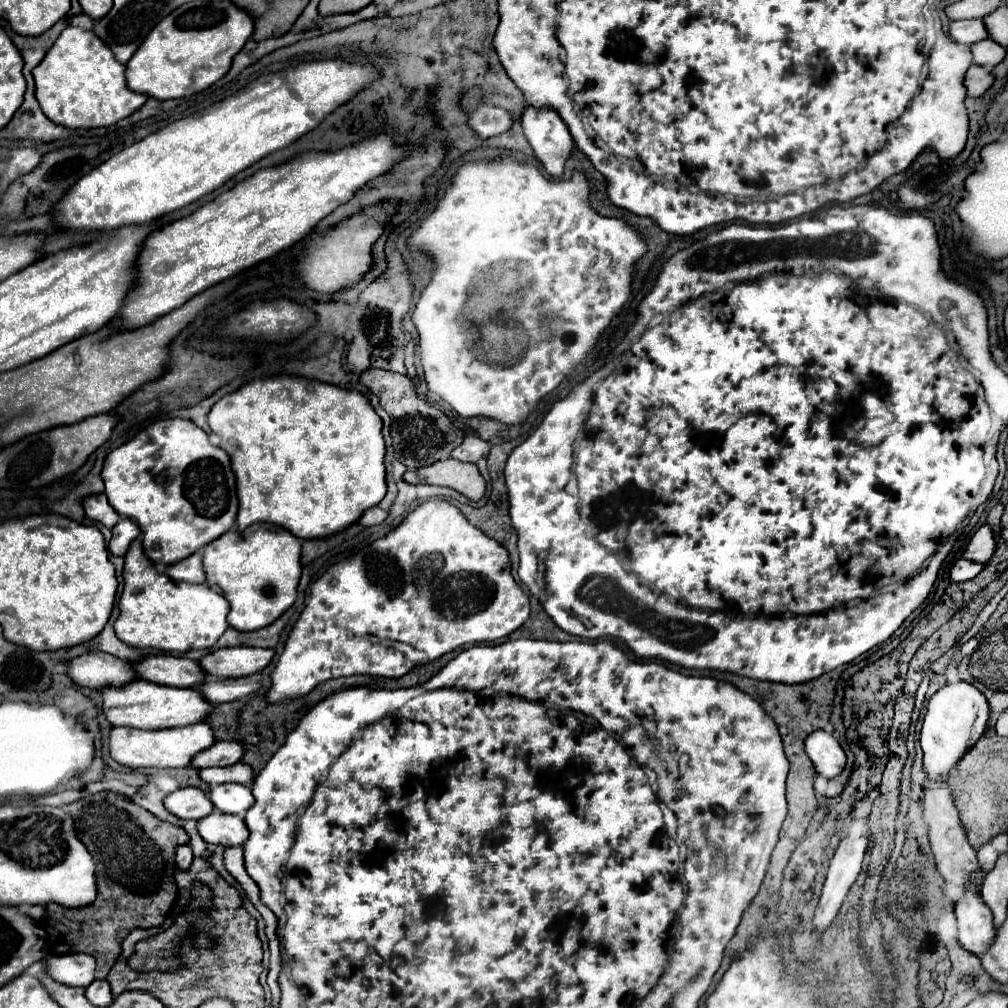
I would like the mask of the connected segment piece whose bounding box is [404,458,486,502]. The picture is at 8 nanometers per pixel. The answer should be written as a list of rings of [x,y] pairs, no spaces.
[[[454,458],[440,460],[432,466],[420,468],[416,472],[406,472],[404,482],[410,484],[438,484],[458,490],[470,500],[480,500],[486,492],[486,480],[480,476],[474,464],[466,464]]]

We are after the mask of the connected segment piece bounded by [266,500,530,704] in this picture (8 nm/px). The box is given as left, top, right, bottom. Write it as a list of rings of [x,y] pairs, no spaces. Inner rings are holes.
[[[428,500],[412,510],[392,532],[374,540],[348,560],[330,566],[312,583],[310,602],[296,620],[284,644],[284,652],[270,674],[272,684],[266,692],[266,702],[276,704],[302,698],[320,682],[330,678],[354,674],[400,678],[414,666],[432,662],[464,644],[500,640],[520,628],[528,616],[530,600],[512,578],[508,550],[472,526],[448,500]],[[360,636],[374,636],[380,642],[406,644],[416,650],[416,656],[408,658],[402,650],[396,652]]]

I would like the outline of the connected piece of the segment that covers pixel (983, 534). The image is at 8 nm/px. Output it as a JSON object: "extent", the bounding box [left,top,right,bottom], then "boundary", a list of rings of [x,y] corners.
{"extent":[964,524,996,564],"boundary":[[[988,524],[980,526],[972,538],[970,538],[970,544],[966,546],[964,550],[964,558],[966,560],[972,560],[972,562],[980,562],[980,564],[986,564],[992,554],[994,554],[994,548],[996,548],[996,542],[994,542],[994,534],[992,534],[992,528]]]}

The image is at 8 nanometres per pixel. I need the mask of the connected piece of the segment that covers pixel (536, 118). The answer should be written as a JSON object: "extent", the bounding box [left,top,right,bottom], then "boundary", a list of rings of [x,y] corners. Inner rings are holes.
{"extent":[520,106,574,178],"boundary":[[[524,106],[520,124],[546,172],[560,178],[564,172],[564,162],[574,150],[574,140],[558,112],[550,106]]]}

